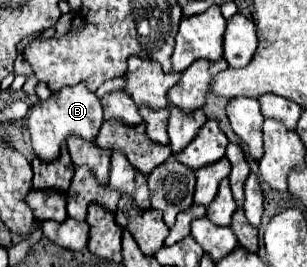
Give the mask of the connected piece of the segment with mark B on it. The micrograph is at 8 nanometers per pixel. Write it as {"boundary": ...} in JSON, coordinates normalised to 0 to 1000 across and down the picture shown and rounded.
{"boundary":[[[254,311],[241,326],[215,326],[98,408],[91,491],[98,491],[98,521],[104,521],[104,558],[130,603],[150,603],[150,610],[182,603],[208,528],[228,506],[248,506],[274,528],[306,528],[332,453],[339,446],[332,446],[326,371],[300,341],[287,341],[280,318]]]}

